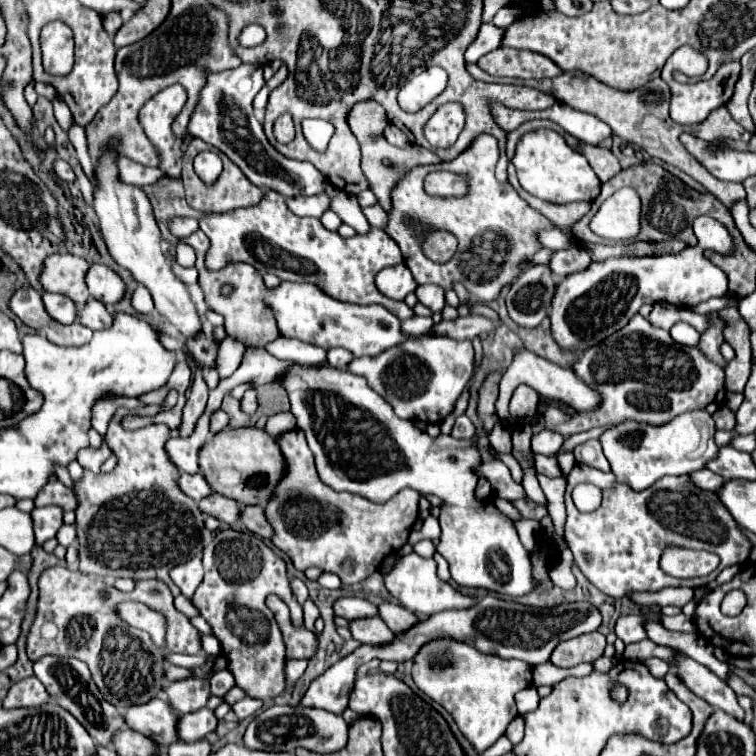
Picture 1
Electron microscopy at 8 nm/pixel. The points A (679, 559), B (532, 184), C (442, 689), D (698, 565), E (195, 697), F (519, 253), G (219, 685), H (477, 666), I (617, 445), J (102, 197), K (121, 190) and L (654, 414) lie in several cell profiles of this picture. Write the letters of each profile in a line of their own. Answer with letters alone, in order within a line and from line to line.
A D
B
C H
E
F
G
I
J K
L

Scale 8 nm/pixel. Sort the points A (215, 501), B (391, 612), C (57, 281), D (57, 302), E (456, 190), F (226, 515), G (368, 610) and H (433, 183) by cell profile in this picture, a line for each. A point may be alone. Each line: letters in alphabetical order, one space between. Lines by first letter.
A F
B
C
D
E H
G

